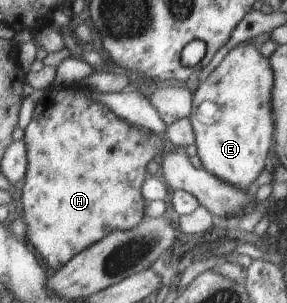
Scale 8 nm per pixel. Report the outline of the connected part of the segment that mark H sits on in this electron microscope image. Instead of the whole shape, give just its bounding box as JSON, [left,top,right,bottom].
[20,82,163,271]

